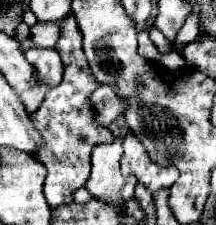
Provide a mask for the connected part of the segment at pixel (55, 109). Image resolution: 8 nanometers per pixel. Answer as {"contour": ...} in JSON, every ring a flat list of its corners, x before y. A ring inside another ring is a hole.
{"contour":[[73,17,61,21,61,37,55,45,63,59,63,81,53,87,47,97,43,99,41,107,31,113,31,121,35,129,43,135,47,147,39,151,37,159,47,167,47,176,43,192,45,199,51,207,59,207,61,203,71,203,71,195,75,189,85,187,87,175,91,173,91,149,97,143,111,143,113,135,107,127,99,127,93,121,91,107,87,105,89,95,99,87,95,79,91,79,91,71,87,67,87,59,81,47,81,31],[55,159,55,161,53,161]]}

